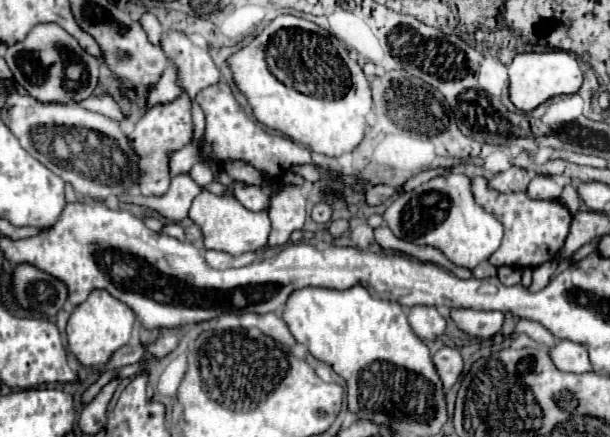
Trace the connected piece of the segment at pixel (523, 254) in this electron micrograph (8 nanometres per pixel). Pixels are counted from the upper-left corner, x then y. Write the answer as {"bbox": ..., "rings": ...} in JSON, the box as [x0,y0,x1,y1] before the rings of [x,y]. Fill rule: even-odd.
{"bbox":[472,178,572,266],"rings":[[[472,178],[472,194],[474,200],[490,214],[494,214],[502,226],[504,226],[504,238],[500,248],[494,254],[498,256],[496,266],[506,264],[506,266],[536,266],[548,260],[548,254],[558,254],[562,248],[572,214],[568,212],[566,206],[562,206],[556,200],[530,200],[526,192],[516,192],[516,194],[502,194],[494,192],[488,188],[486,178]]]}

